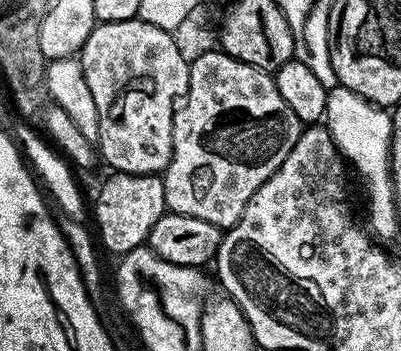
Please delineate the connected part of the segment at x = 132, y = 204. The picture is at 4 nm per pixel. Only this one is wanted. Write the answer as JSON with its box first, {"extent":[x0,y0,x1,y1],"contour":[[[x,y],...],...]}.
{"extent":[96,172,166,255],"contour":[[[113,172],[100,185],[96,193],[96,225],[100,228],[98,241],[115,255],[129,253],[145,244],[158,219],[166,211],[164,204],[164,183],[159,176],[147,173]]]}

